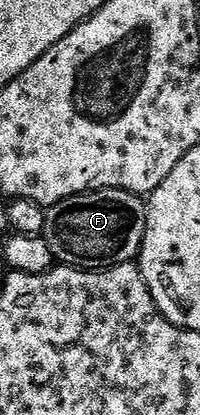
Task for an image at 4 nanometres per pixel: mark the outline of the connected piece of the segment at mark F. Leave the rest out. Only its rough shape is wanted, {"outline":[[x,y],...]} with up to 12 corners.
{"outline":[[122,189],[45,210],[54,262],[110,269],[138,260],[146,202]]}

